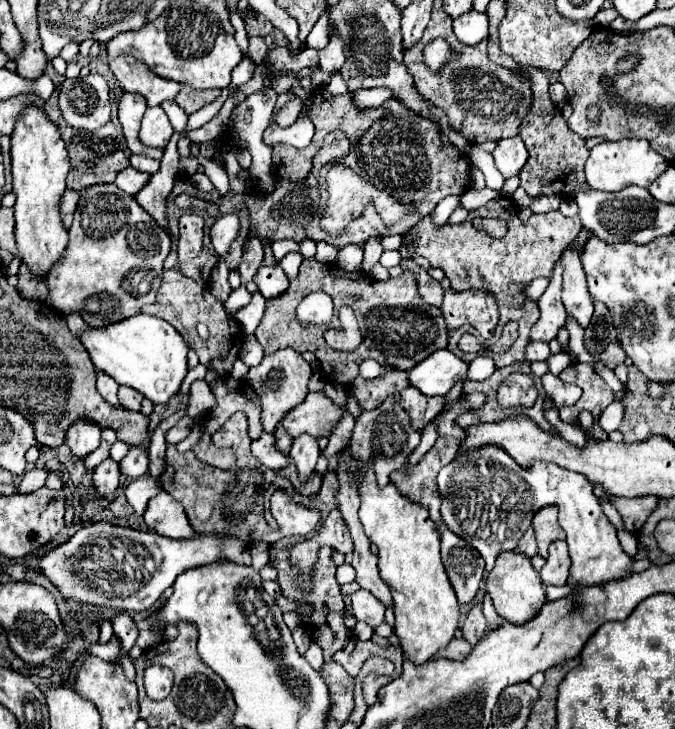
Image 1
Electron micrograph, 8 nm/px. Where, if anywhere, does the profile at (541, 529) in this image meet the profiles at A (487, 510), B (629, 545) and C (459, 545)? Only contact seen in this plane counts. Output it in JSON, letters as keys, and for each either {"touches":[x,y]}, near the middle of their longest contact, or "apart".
{"A":{"touches":[557,516]},"B":"apart","C":"apart"}

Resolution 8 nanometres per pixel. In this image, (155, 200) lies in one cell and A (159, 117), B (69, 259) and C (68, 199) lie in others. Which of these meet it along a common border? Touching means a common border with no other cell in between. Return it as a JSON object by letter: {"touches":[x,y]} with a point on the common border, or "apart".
{"A":{"touches":[168,141]},"B":{"touches":[148,213]},"C":"apart"}

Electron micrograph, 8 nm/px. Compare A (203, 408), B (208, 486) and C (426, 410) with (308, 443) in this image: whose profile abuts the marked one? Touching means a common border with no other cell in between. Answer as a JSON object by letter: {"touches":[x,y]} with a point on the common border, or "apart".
{"A":"apart","B":{"touches":[297,471]},"C":"apart"}

